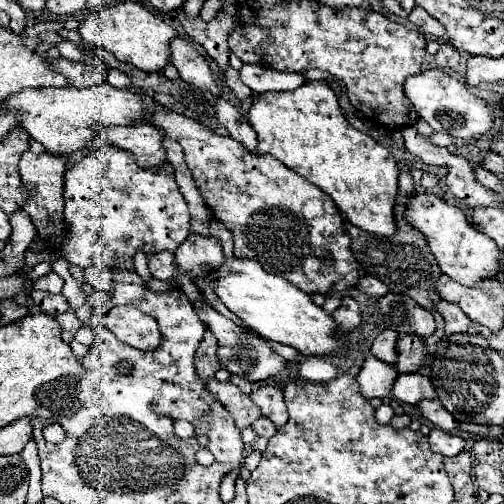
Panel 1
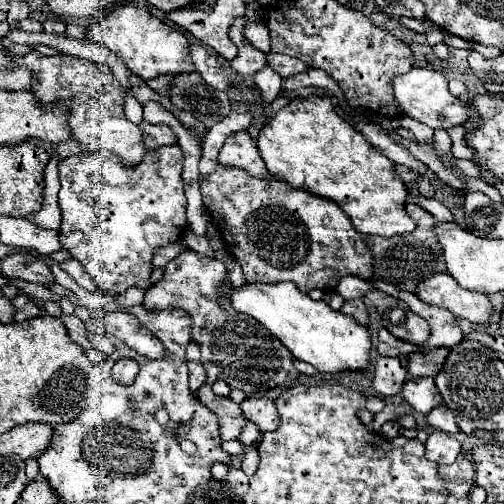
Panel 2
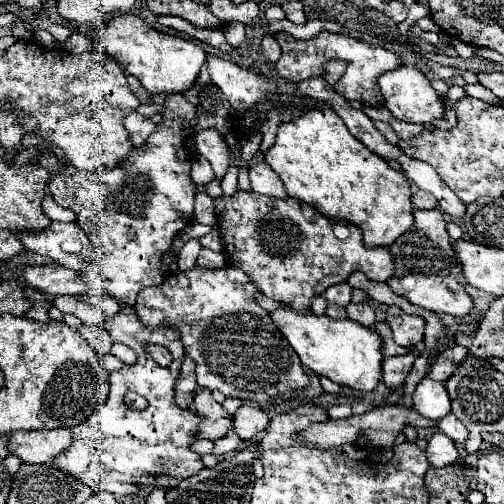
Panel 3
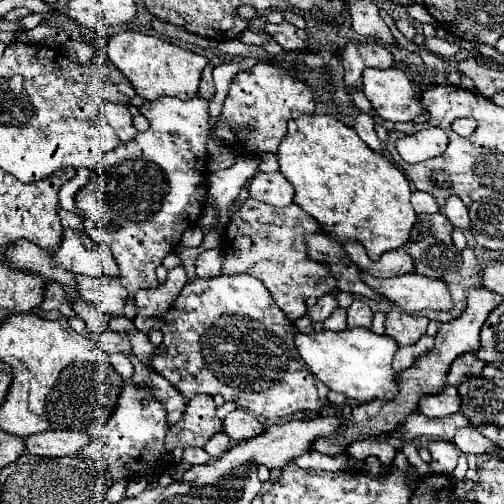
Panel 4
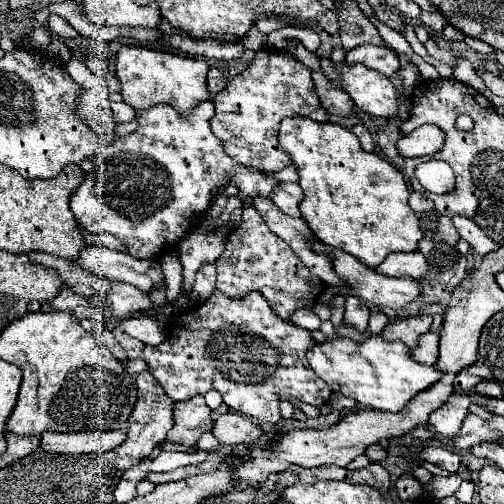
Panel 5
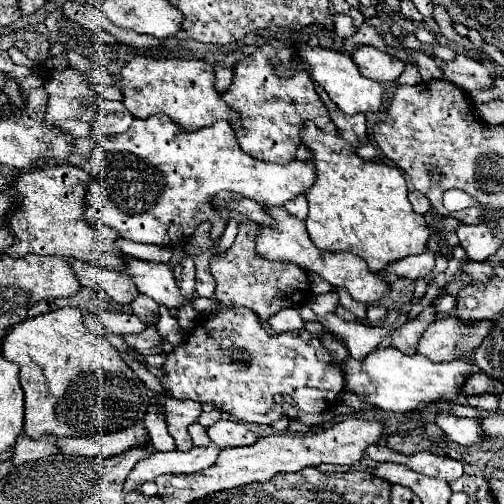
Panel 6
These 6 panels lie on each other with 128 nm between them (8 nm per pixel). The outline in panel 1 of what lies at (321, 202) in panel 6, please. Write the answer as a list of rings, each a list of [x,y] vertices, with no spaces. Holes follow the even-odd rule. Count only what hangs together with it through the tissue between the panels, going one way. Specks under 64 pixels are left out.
[[[306,82],[292,92],[266,92],[260,94],[252,108],[248,110],[250,124],[258,136],[258,152],[270,154],[272,158],[286,164],[290,170],[298,172],[314,186],[324,190],[348,218],[350,224],[358,226],[364,232],[392,236],[398,228],[394,222],[394,202],[398,194],[398,162],[394,156],[378,144],[374,138],[356,130],[342,114],[340,104],[332,88],[324,82]]]

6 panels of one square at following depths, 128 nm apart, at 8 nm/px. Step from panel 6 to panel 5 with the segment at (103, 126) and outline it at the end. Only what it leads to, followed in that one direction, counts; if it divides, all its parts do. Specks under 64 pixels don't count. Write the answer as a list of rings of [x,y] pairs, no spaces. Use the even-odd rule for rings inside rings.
[[[114,102],[112,112],[114,112],[114,122],[116,124],[126,124],[126,122],[134,120],[134,108],[124,104],[124,102]]]

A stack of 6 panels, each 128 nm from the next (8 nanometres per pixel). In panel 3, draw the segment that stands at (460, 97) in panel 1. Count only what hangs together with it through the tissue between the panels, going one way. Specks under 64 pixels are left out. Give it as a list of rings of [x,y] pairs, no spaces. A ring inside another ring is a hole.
[[[398,66],[396,70],[384,72],[378,76],[378,88],[384,98],[384,106],[392,112],[394,118],[410,124],[430,124],[436,118],[444,116],[444,104],[438,92],[432,88],[430,80],[412,66]]]

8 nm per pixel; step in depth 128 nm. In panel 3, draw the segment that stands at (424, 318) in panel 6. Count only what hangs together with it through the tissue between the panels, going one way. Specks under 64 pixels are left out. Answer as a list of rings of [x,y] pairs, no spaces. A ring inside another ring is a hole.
[[[388,306],[388,310],[386,310],[386,322],[392,328],[394,342],[400,344],[400,346],[404,346],[404,348],[414,346],[424,336],[426,320],[422,316],[418,316],[418,314],[406,314],[398,306]]]

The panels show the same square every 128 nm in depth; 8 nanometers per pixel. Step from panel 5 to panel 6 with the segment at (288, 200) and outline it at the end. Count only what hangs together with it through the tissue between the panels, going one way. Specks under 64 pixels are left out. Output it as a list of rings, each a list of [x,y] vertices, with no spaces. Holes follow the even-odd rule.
[[[298,196],[296,200],[290,200],[288,204],[284,204],[284,208],[286,208],[292,216],[296,216],[296,218],[300,218],[300,220],[306,220],[306,216],[308,216],[306,196]]]

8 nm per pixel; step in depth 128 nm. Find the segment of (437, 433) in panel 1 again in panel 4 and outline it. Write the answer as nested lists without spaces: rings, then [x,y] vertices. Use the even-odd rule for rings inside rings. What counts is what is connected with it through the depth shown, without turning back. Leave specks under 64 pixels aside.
[[[440,440],[440,442],[432,442],[428,450],[432,454],[432,472],[434,474],[450,474],[456,468],[460,450],[454,444]]]

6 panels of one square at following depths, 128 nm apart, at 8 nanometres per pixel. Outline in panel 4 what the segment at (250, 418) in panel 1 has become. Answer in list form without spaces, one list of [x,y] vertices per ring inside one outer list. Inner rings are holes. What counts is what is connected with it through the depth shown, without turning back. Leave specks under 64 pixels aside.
[[[198,394],[186,402],[184,416],[178,424],[174,424],[164,438],[164,448],[178,446],[204,446],[210,436],[222,430],[222,420],[216,416],[216,406],[212,396]]]

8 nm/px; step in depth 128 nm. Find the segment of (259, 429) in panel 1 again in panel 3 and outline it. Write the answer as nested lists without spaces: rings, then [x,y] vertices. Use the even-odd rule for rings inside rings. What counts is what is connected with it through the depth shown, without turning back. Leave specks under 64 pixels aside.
[[[228,430],[220,440],[214,442],[214,450],[212,450],[212,454],[216,454],[216,456],[232,454],[232,452],[240,450],[240,446],[242,446],[242,440],[236,436],[236,432]]]

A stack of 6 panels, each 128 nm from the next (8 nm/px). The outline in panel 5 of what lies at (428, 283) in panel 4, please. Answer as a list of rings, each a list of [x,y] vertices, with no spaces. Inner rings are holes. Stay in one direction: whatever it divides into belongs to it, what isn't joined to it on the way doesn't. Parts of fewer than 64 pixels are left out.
[[[310,242],[310,248],[318,254],[328,254],[332,258],[332,266],[334,266],[334,272],[336,276],[346,282],[356,296],[360,296],[362,300],[366,302],[372,302],[380,308],[392,308],[392,310],[400,310],[402,306],[406,306],[408,302],[412,302],[418,294],[420,294],[420,284],[412,278],[388,278],[372,268],[368,268],[366,264],[362,264],[360,260],[356,260],[354,256],[350,256],[348,252],[342,252],[340,248],[334,248],[334,246],[324,246],[322,242]]]

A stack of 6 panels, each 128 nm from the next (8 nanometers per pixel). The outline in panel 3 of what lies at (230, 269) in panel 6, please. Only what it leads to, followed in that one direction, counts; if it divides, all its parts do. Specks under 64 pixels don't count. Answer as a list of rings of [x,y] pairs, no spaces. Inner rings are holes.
[[[238,190],[232,196],[216,198],[214,206],[228,264],[242,268],[264,296],[286,304],[294,312],[306,314],[312,308],[312,298],[344,282],[354,270],[362,270],[376,282],[394,276],[394,260],[388,248],[366,248],[358,226],[326,220],[296,198],[272,200]]]

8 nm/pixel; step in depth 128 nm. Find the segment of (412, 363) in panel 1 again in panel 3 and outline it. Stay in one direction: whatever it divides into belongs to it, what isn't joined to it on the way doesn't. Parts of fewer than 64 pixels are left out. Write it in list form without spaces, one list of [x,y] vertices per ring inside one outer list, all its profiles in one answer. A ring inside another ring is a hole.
[[[454,346],[454,348],[446,348],[436,360],[434,364],[430,366],[430,372],[428,372],[428,378],[432,380],[438,380],[438,382],[446,382],[454,372],[456,368],[468,358],[468,348],[464,346]]]

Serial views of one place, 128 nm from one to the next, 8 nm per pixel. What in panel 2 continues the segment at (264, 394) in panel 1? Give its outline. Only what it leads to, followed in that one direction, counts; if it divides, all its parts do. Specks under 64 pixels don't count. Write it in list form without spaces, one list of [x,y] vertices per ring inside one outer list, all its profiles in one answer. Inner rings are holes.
[[[246,398],[240,408],[246,420],[254,422],[262,432],[272,432],[280,424],[280,418],[276,416],[276,406],[268,398]]]

